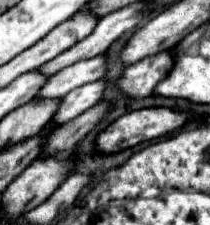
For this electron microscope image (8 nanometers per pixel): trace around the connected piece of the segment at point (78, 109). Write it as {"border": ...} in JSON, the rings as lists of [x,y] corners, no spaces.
{"border":[[[96,80],[96,82],[84,84],[80,88],[68,92],[68,96],[64,96],[60,100],[58,110],[52,116],[52,122],[56,126],[62,126],[62,124],[74,120],[84,110],[96,106],[98,100],[100,100],[100,96],[102,96],[102,90],[104,90],[104,80]]]}

